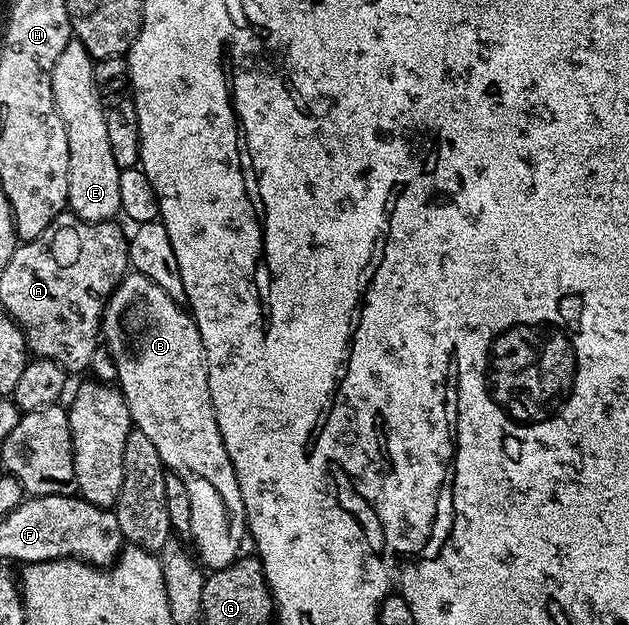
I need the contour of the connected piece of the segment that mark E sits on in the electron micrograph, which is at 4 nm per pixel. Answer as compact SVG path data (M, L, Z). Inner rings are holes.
M73 39L68 48L58 54L58 62L54 62L52 71L52 93L58 114L66 126L70 166L68 167L68 208L77 220L85 222L108 222L112 215L121 211L119 200L120 167L114 162L114 154L110 150L110 137L106 134L106 108L100 105L101 93L96 87L94 78L94 61L79 40Z

